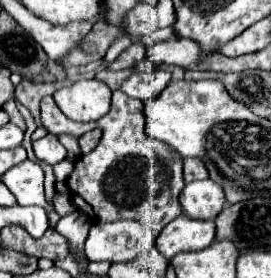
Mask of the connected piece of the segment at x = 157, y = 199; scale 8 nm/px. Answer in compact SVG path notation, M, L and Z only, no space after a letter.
M113 90L111 110L103 118L95 122L73 122L59 110L53 96L45 96L41 100L41 124L49 133L66 133L78 138L93 128L103 130L97 148L75 162L67 180L71 192L75 194L75 204L79 210L87 212L87 216L93 216L95 212L99 222L137 220L143 228L157 236L165 224L183 212L179 204L179 192L185 186L183 158L169 144L153 140L143 132L141 100L129 98L121 90Z

